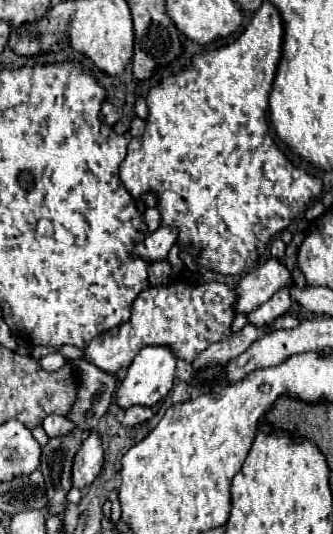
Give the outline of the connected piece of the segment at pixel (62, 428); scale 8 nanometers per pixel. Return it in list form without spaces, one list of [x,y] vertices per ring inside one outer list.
[[[47,415],[45,421],[43,421],[43,429],[49,437],[57,437],[57,435],[65,435],[73,429],[75,425],[67,419],[67,417],[53,417],[53,415]]]

